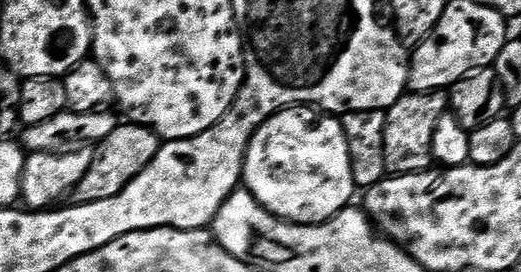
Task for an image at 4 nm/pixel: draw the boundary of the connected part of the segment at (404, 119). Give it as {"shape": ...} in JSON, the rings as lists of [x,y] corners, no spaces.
{"shape":[[[444,90],[415,94],[407,92],[394,106],[385,111],[387,128],[383,132],[385,169],[390,175],[418,174],[434,169],[431,144],[435,140],[435,124],[450,109],[449,96]]]}

